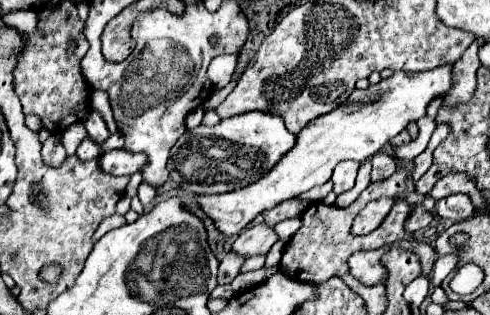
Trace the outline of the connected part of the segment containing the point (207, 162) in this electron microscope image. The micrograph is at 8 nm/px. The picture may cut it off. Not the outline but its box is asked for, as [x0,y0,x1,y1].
[169,112,297,194]

